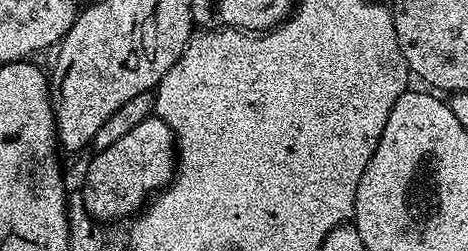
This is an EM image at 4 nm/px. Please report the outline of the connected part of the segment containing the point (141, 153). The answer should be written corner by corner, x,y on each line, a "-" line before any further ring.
156,116
145,118
143,124
135,124
135,128
115,140
111,148
98,150
92,156
85,170
85,187
80,187
79,193
85,199
90,216
102,223
113,222
116,218
132,219
154,195
168,186
177,169
173,133
169,125

